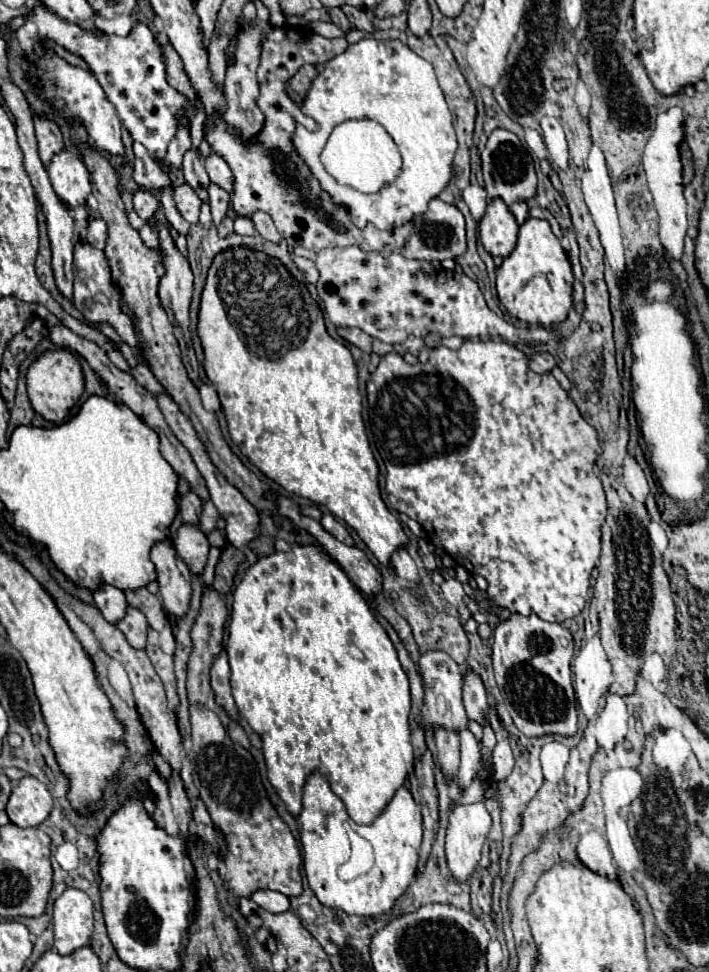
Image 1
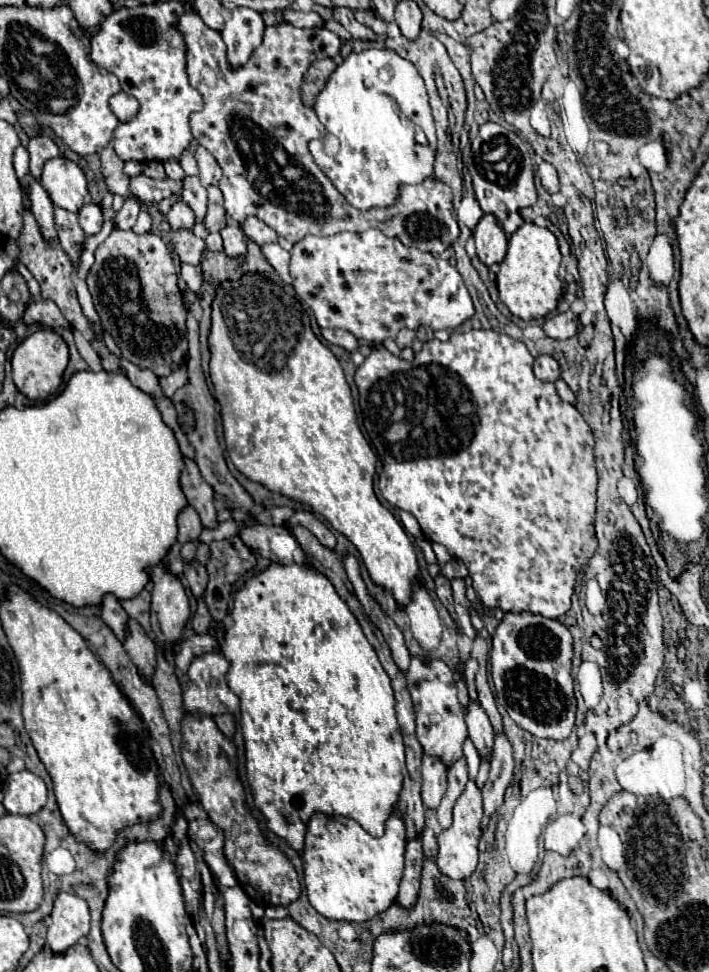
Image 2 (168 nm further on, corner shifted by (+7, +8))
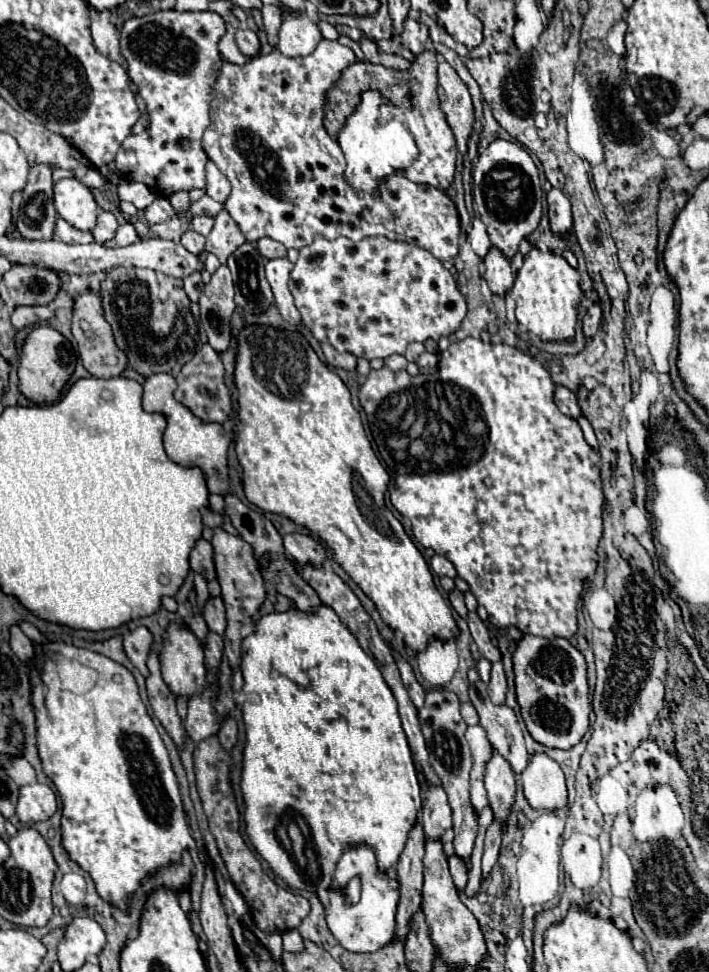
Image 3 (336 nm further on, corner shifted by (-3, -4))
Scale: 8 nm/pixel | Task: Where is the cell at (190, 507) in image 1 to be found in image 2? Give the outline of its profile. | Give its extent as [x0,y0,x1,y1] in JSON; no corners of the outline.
[178,505,202,543]

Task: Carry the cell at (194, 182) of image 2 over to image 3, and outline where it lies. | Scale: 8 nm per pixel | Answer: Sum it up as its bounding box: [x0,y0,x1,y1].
[192,217,214,237]

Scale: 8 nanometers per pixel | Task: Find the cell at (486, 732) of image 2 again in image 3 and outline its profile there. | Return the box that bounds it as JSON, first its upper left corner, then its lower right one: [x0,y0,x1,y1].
[484,751,516,829]

